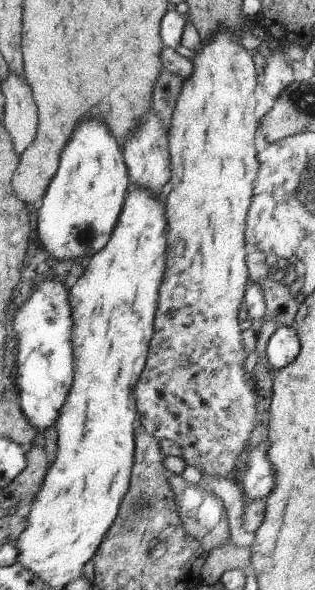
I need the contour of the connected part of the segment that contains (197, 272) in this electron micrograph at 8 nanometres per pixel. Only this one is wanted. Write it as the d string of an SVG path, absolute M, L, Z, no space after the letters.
M217 30L213 37L203 43L202 48L195 51L194 59L191 59L193 64L193 72L191 78L183 81L168 130L168 145L171 159L171 192L167 194L166 200L166 221L169 225L169 230L166 232L167 237L167 254L165 278L162 280L161 290L158 292L159 298L159 320L154 320L154 336L150 340L150 350L146 358L146 366L142 370L141 378L138 380L138 386L134 388L135 394L138 397L138 411L140 416L141 426L151 436L158 440L167 438L177 442L183 452L182 457L189 466L195 466L203 474L204 479L213 477L214 479L227 479L229 474L235 470L237 460L241 458L241 454L247 450L249 444L249 436L255 430L257 424L257 396L255 396L255 388L253 388L253 380L249 378L249 374L245 372L245 346L243 346L243 336L241 336L241 328L239 328L239 306L243 304L243 294L247 288L247 280L249 280L249 272L247 272L247 264L245 264L245 216L247 210L250 210L250 204L253 202L254 183L257 174L257 168L261 168L261 164L257 164L257 150L255 150L255 132L259 126L259 118L255 116L255 86L257 86L257 74L255 74L255 66L253 66L253 58L251 54L241 46L239 38L235 34L231 34L229 30Z

